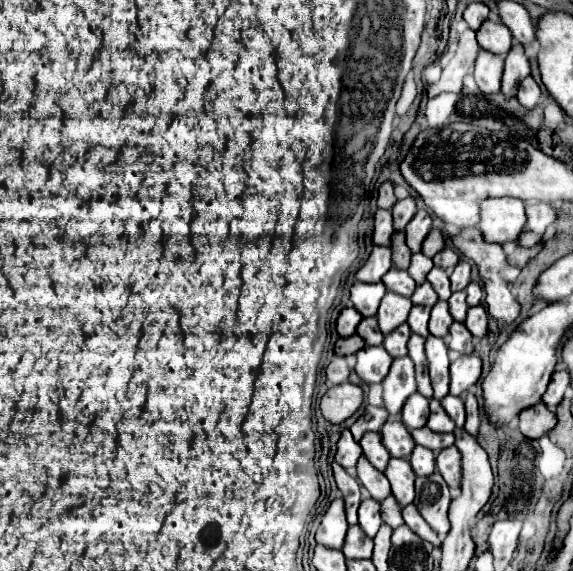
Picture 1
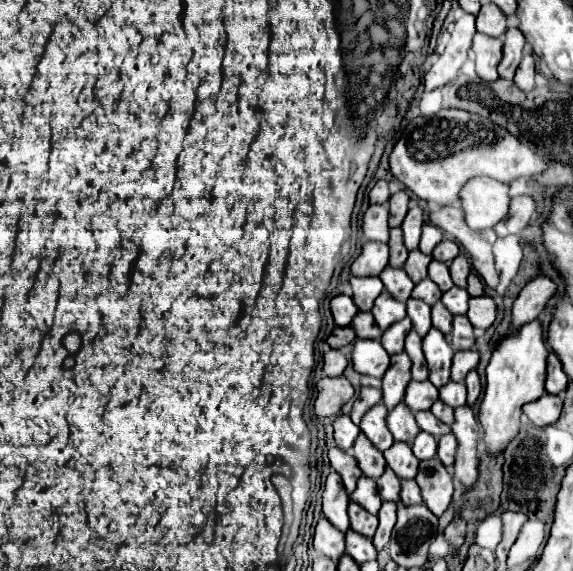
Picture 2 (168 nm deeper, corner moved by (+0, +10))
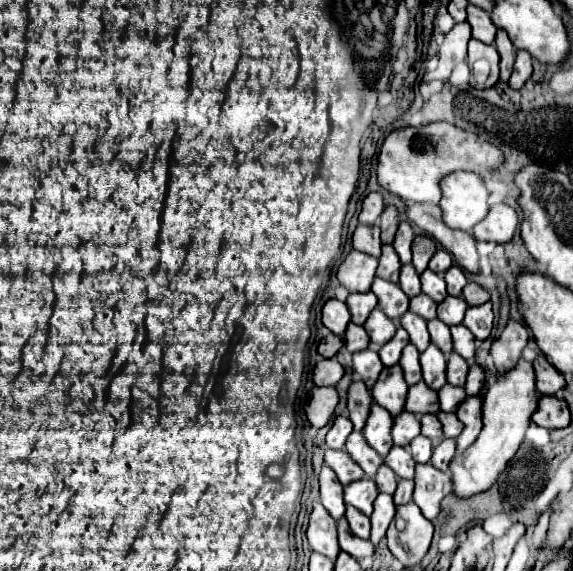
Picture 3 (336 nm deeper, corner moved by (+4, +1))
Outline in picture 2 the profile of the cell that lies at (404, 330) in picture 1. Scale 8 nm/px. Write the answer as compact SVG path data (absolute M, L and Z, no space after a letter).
M408 318L392 324L384 334L382 334L382 346L386 348L388 354L396 354L404 350L404 338L412 330L412 322Z

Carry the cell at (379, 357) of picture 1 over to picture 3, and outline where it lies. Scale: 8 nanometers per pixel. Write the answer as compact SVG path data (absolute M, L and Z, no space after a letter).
M364 349L364 351L358 351L354 355L354 371L362 377L362 381L366 383L368 389L376 383L382 367L384 365L374 349Z

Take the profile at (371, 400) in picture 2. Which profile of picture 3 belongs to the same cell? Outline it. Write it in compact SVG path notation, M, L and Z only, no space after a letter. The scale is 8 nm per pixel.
M356 379L348 387L348 411L350 411L350 421L354 423L354 431L362 431L370 413L372 397L366 389L366 385Z

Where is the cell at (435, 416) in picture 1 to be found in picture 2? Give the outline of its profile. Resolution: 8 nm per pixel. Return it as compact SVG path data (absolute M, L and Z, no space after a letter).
M436 400L434 404L432 404L432 414L438 418L438 420L442 420L444 424L452 424L454 422L454 410L450 408L450 406L446 406L444 402L440 402L440 400Z

